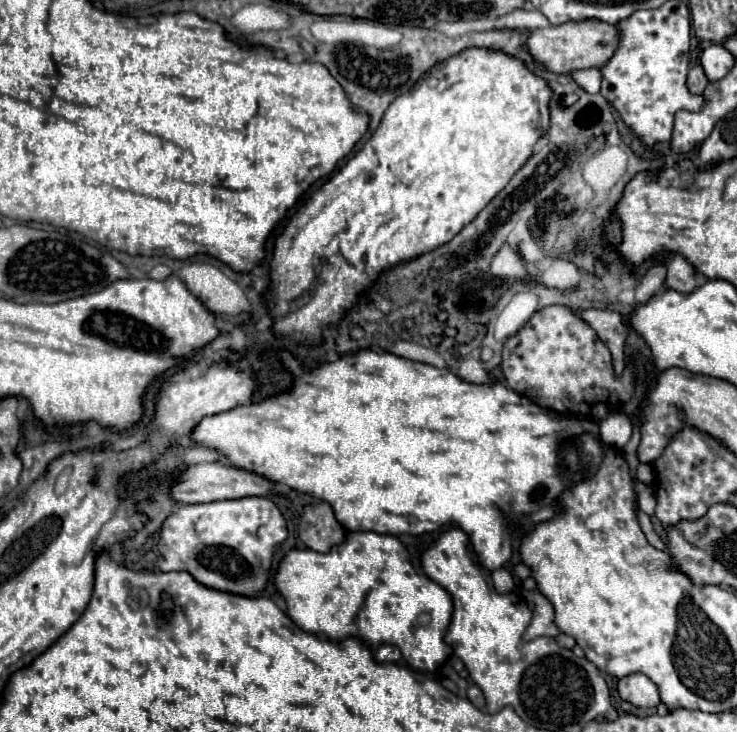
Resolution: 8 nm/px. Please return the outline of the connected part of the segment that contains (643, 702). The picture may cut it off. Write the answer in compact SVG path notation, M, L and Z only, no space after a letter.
M629 674L625 678L619 680L619 696L635 706L641 706L641 708L651 708L651 706L657 706L661 700L659 700L659 694L657 694L657 686L645 676L645 674Z

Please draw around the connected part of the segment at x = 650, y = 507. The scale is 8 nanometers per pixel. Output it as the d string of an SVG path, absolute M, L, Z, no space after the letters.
M639 486L639 508L649 516L655 514L655 494L649 486Z

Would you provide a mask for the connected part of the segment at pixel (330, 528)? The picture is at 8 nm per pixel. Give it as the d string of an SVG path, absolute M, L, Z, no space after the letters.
M317 502L305 506L299 522L299 538L305 542L307 548L327 552L331 546L343 542L345 530L335 520L331 506L327 502Z

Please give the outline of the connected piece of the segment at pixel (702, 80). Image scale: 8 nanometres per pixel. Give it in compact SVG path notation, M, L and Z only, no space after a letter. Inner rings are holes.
M699 64L693 66L693 68L689 70L689 76L687 76L687 86L689 86L689 90L691 90L693 94L703 94L705 88L707 88L707 84L709 84L709 80L707 80L703 68L701 68Z

